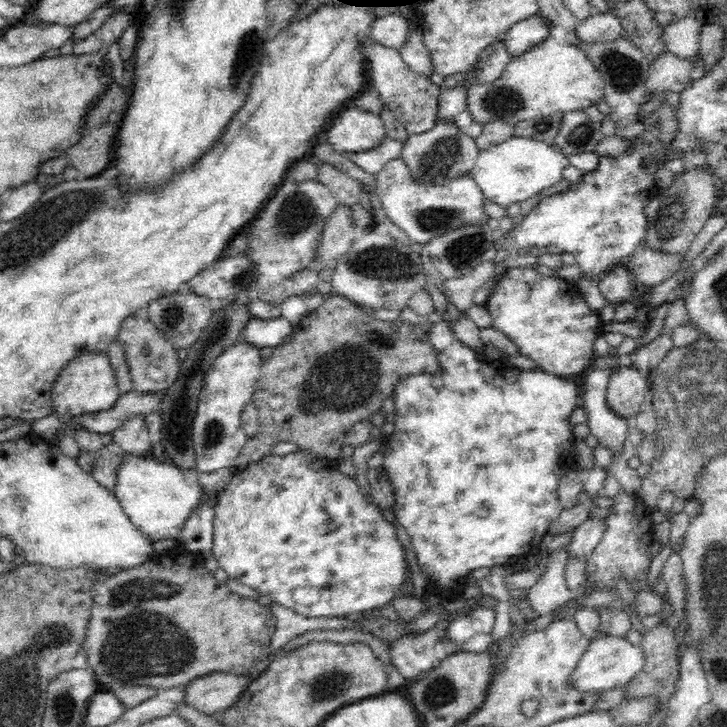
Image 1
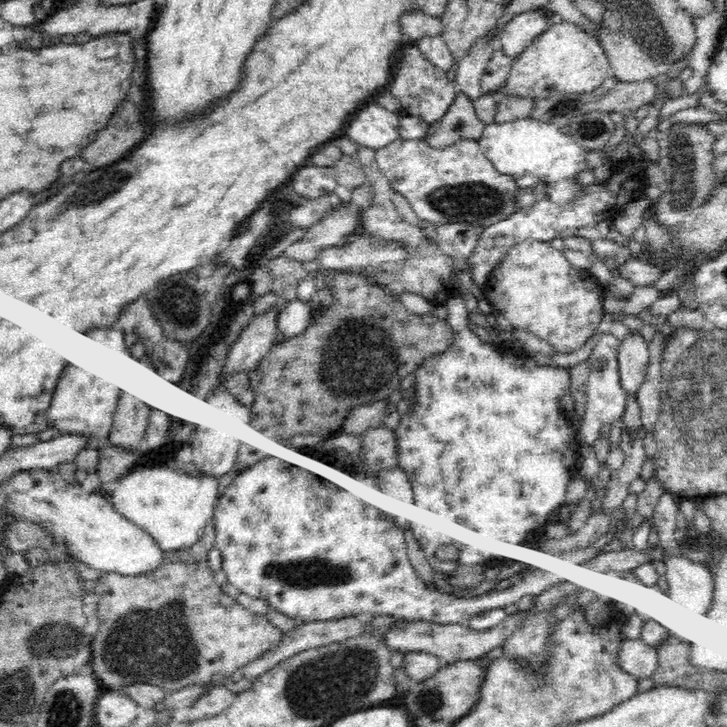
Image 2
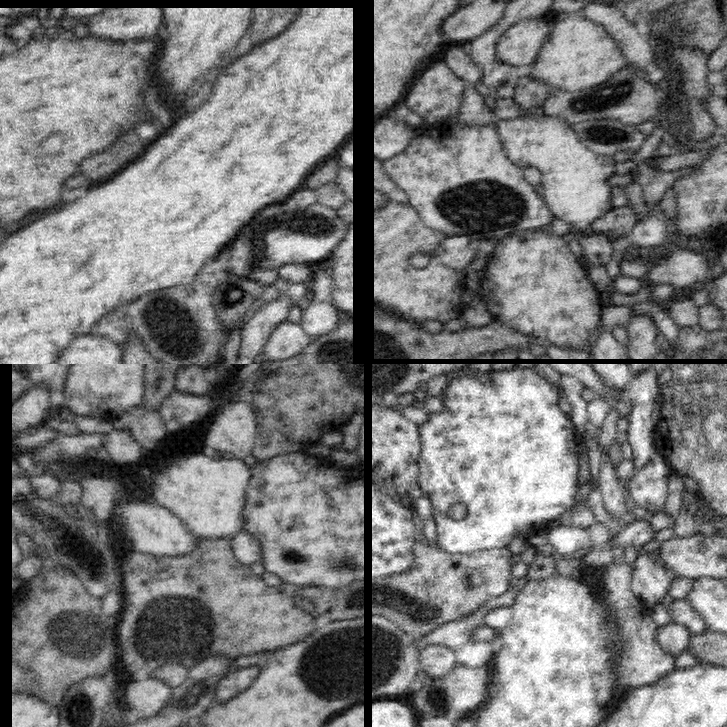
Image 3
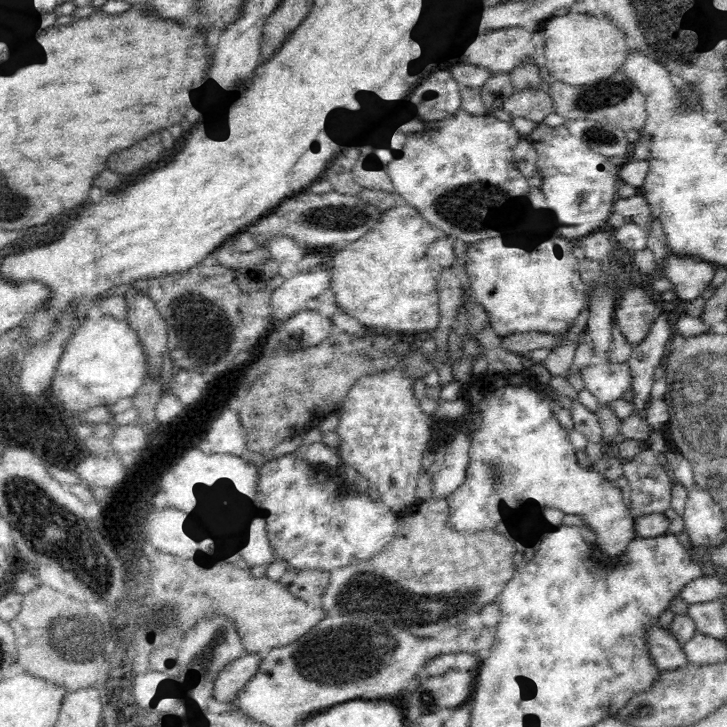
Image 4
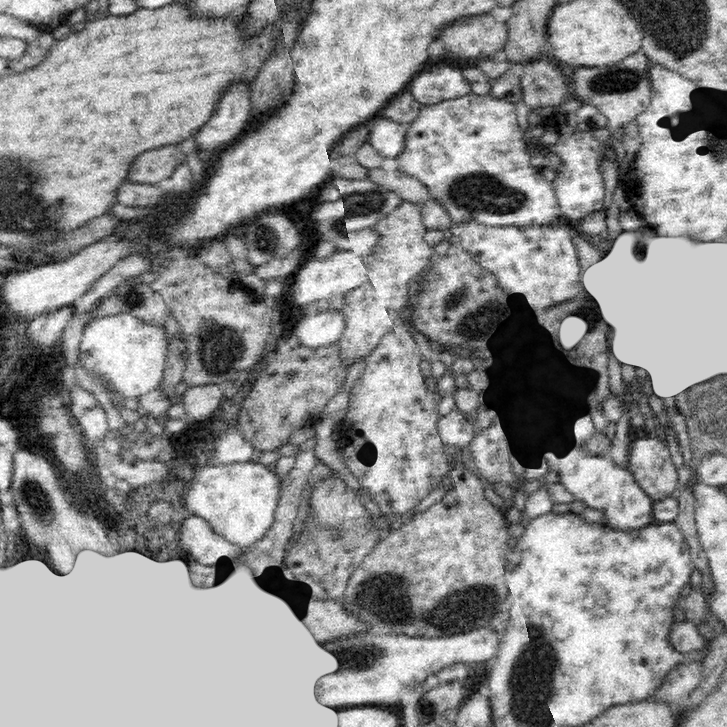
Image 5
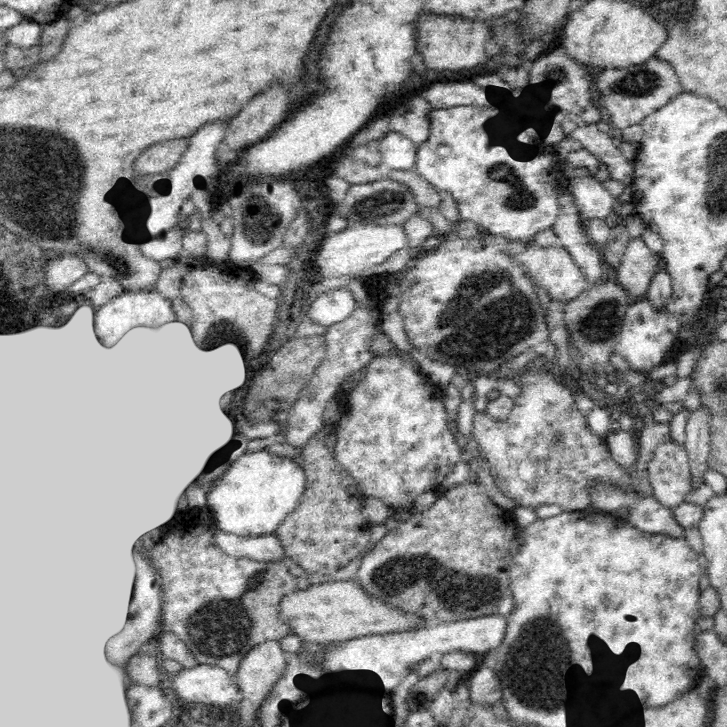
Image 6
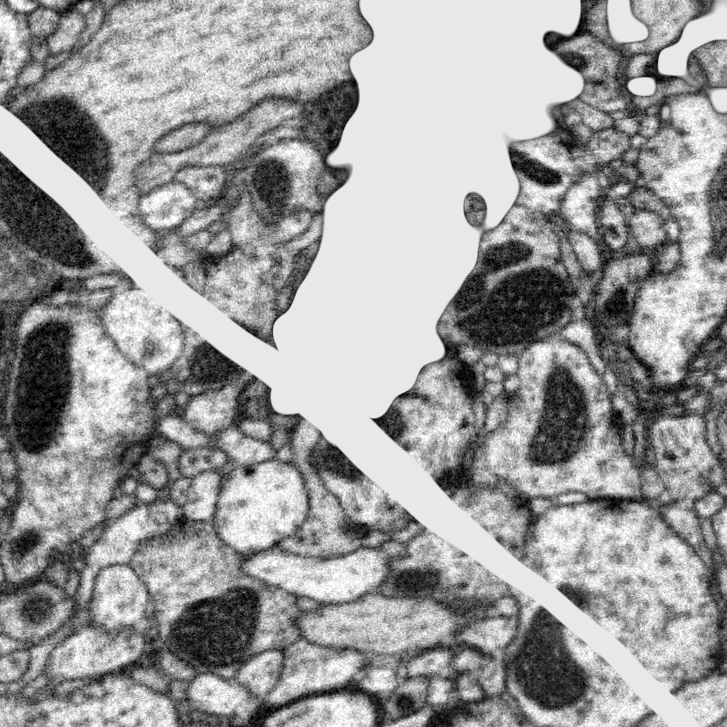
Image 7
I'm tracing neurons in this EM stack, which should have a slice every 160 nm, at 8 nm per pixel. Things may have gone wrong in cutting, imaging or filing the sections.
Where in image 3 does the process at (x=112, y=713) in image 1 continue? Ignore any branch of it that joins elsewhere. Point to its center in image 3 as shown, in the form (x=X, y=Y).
(x=149, y=696)

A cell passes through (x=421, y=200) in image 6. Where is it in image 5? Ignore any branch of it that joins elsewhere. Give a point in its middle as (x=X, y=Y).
(x=405, y=187)

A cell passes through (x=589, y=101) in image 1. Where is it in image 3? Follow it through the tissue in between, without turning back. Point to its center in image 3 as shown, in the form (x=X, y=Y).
(x=580, y=55)

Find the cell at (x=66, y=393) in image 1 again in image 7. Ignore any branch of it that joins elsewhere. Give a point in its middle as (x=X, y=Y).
(x=146, y=332)

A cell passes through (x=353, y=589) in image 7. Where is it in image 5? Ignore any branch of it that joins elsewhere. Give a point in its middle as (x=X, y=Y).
(x=196, y=537)

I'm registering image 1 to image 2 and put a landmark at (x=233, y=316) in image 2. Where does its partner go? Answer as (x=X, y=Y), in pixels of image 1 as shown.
(x=227, y=330)

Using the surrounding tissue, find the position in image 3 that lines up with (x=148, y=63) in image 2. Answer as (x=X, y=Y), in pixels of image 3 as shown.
(x=133, y=79)

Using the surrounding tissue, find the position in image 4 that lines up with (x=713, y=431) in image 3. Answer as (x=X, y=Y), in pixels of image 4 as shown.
(x=705, y=431)

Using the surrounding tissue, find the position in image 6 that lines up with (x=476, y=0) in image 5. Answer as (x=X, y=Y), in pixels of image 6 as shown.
(x=479, y=9)

